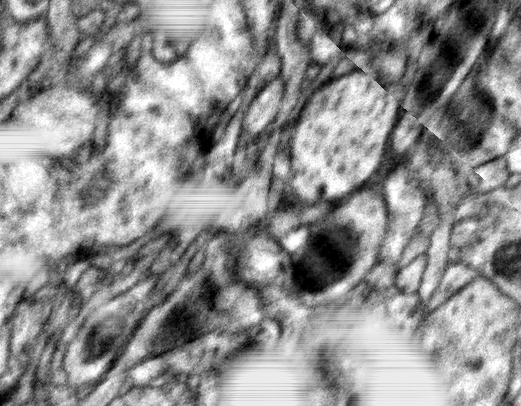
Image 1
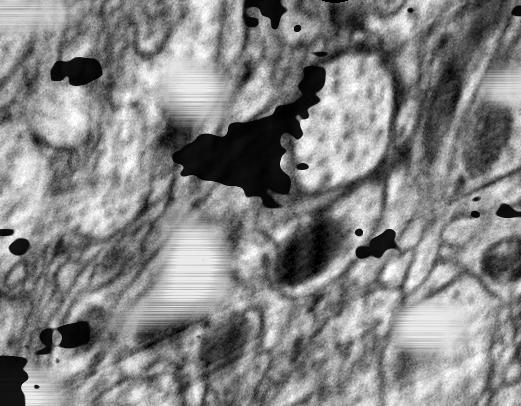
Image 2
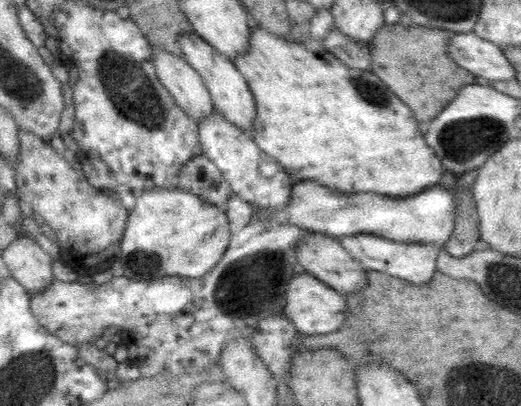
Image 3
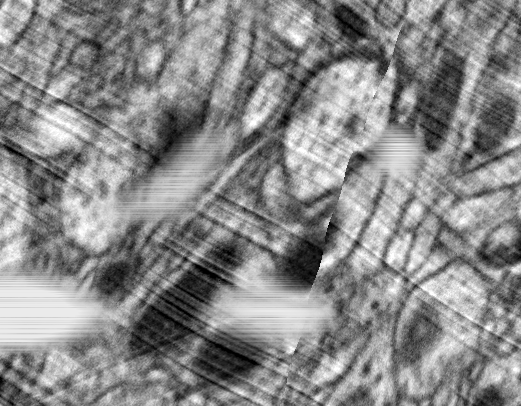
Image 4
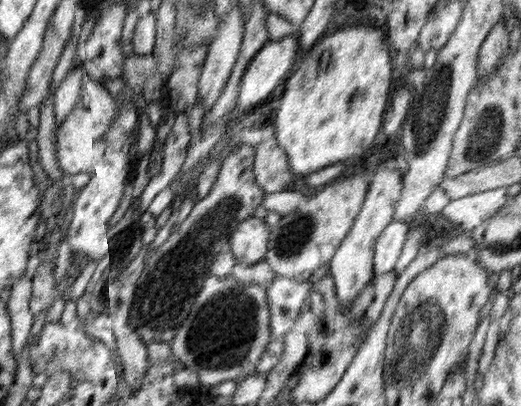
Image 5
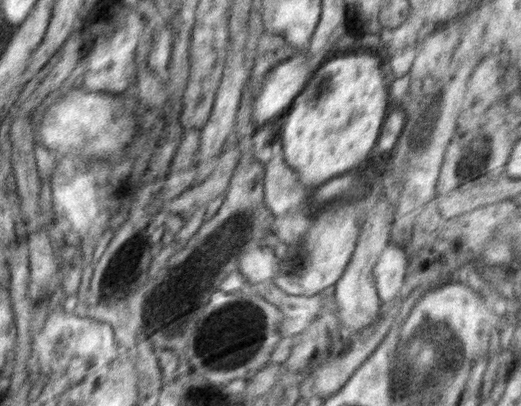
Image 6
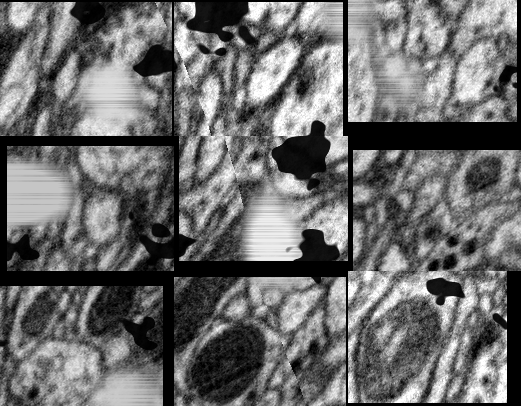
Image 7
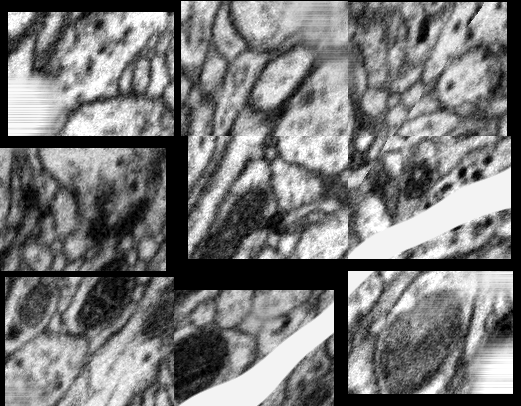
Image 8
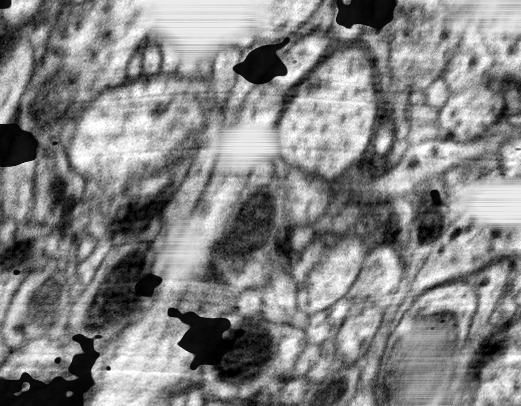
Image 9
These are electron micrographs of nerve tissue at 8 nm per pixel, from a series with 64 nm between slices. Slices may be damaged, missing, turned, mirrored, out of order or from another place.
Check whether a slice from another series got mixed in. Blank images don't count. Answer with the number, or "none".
3

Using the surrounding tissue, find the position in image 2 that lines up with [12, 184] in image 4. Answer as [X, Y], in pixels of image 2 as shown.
[31, 177]

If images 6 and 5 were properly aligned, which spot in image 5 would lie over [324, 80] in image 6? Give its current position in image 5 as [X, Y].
[323, 56]

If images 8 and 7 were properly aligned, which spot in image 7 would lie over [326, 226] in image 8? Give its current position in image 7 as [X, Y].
[330, 215]

